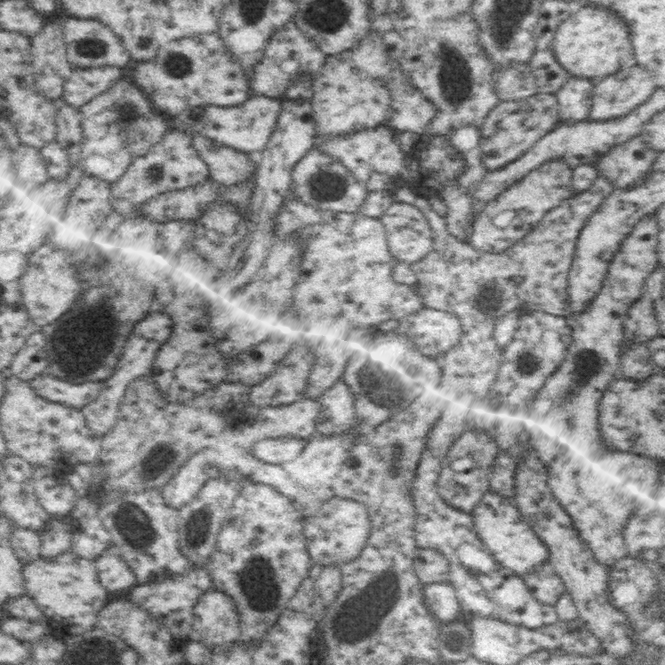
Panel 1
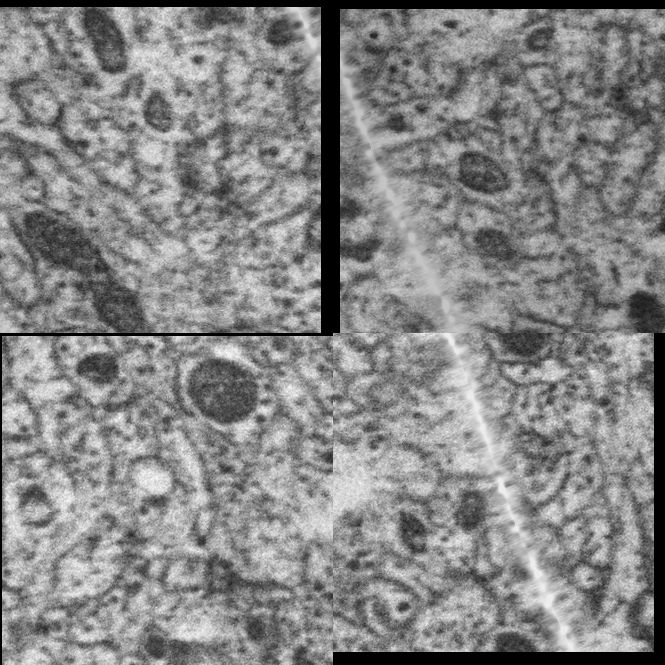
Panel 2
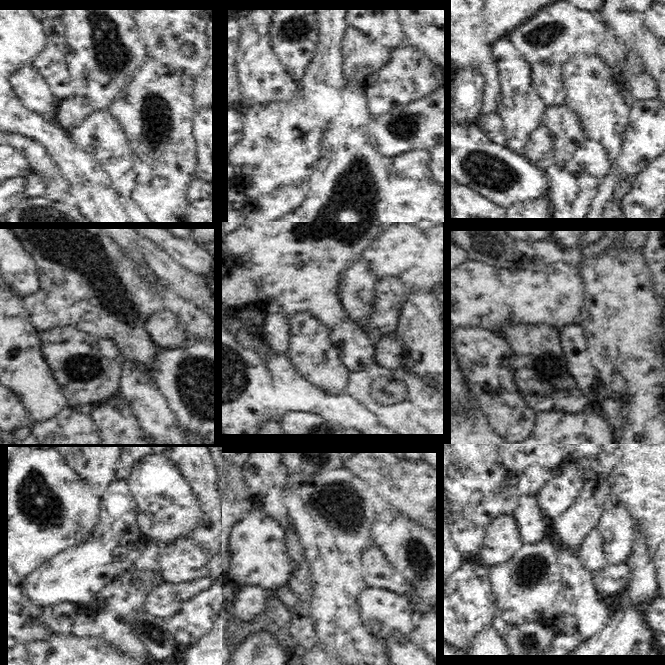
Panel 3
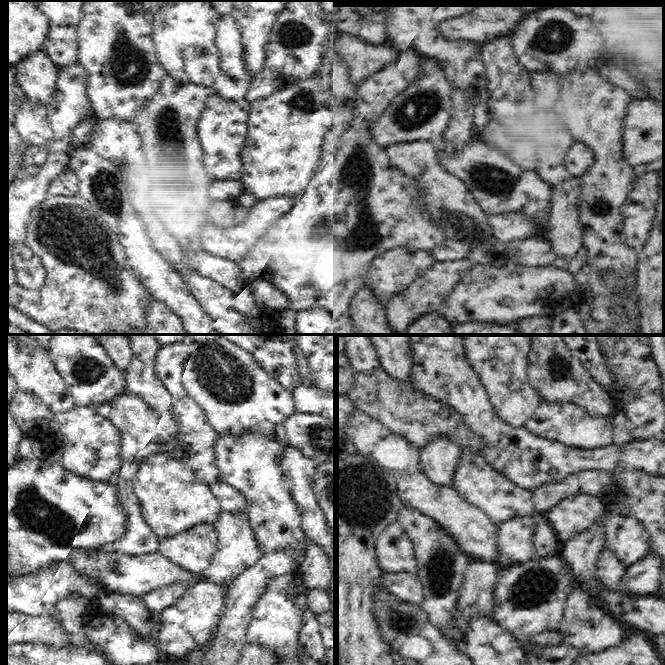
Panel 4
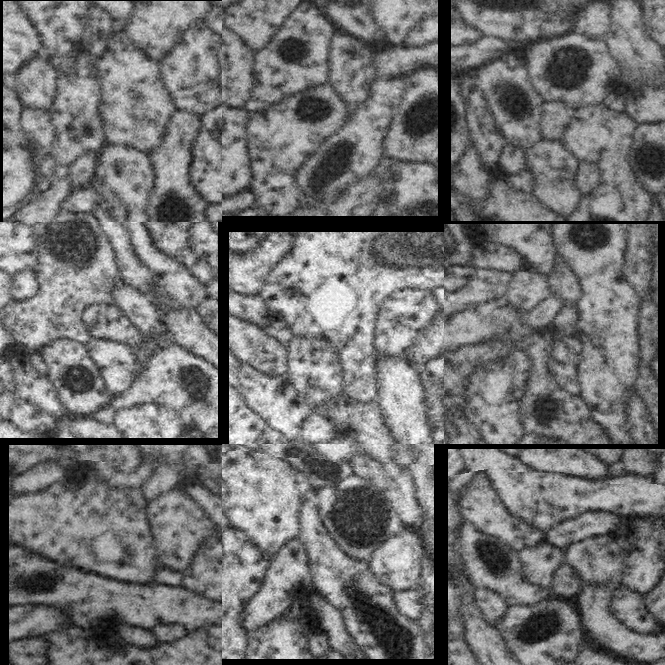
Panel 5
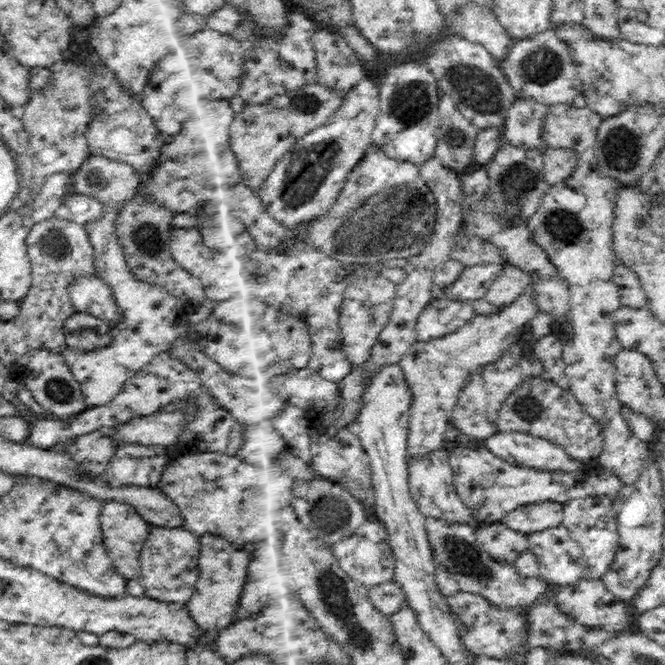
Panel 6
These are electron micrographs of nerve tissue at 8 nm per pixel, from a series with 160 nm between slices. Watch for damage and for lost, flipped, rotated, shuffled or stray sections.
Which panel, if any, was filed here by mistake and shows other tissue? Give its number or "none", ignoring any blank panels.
none

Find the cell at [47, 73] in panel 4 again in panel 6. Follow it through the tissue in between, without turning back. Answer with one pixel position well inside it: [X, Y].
[13, 83]

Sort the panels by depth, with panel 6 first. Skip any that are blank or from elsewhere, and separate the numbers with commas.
6, 5, 4, 3, 2, 1

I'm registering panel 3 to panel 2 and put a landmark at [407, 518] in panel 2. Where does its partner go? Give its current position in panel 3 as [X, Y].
[409, 535]

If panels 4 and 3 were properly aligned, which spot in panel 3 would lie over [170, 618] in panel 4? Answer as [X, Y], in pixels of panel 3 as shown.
[165, 625]

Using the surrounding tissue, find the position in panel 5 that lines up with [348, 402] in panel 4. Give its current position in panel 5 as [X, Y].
[348, 439]

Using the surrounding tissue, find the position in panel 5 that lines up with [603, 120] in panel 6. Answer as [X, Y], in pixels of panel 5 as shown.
[635, 127]

